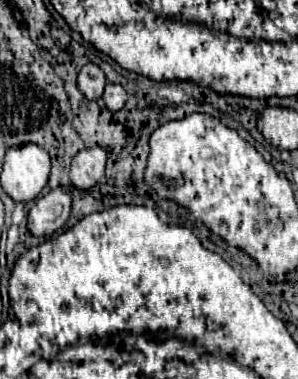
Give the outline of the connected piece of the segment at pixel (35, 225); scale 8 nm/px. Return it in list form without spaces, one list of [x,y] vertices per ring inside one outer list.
[[[53,189],[37,199],[27,217],[27,229],[35,237],[51,237],[61,229],[71,213],[71,195],[63,189]]]

